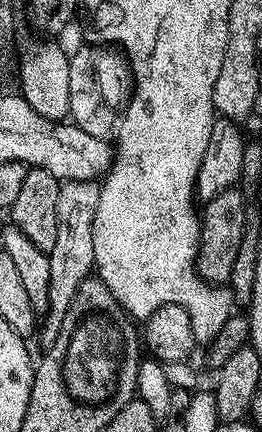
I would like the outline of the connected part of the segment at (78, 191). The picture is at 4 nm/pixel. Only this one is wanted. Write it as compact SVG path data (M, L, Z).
M64 180L60 184L57 195L57 243L53 243L49 254L49 299L46 314L37 333L37 341L40 341L43 347L51 346L57 339L77 287L84 278L92 276L95 269L93 223L99 191L100 186L94 181Z

